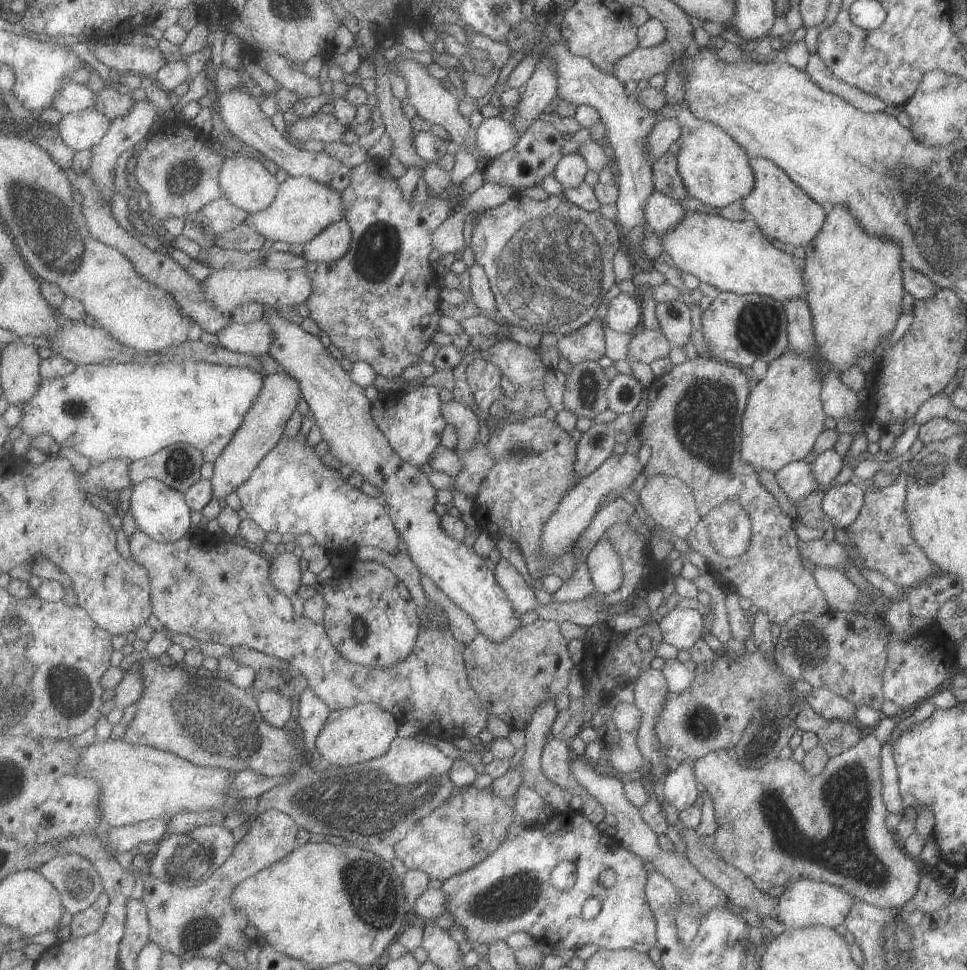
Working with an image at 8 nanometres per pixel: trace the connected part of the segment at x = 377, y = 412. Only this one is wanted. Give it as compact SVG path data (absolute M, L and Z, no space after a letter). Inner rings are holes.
M429 384L411 393L386 395L378 398L373 406L373 415L378 426L381 426L394 450L397 450L406 462L419 467L432 462L434 454L443 444L445 430L449 425L442 412L444 402L440 398L439 387Z

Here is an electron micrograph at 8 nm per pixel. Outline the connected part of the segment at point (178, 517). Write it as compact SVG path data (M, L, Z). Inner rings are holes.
M152 478L135 484L131 507L137 528L144 530L146 534L161 543L178 542L178 540L190 536L190 530L192 530L192 526L195 526L194 520L192 520L193 507L190 506L185 493L158 479Z

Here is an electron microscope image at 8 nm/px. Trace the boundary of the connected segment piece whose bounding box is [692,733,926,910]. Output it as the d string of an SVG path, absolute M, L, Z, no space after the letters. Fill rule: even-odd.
M874 733L866 735L862 738L856 746L845 750L838 756L832 756L828 759L826 768L818 774L818 776L810 776L806 774L805 768L802 763L794 761L793 758L781 759L779 756L774 758L772 762L768 762L760 768L751 768L744 766L741 762L738 762L738 756L736 756L736 750L715 750L709 752L704 758L695 760L692 770L694 770L695 779L701 782L705 786L705 790L711 795L713 800L715 818L718 822L718 830L714 834L715 838L715 850L716 854L720 858L724 858L730 866L738 868L740 872L748 876L754 884L762 892L768 892L770 888L774 886L784 886L790 884L790 882L796 882L800 878L812 879L815 881L824 881L828 884L833 884L846 890L848 894L851 894L859 901L867 902L868 904L877 906L880 910L888 910L889 908L902 908L906 906L906 902L912 902L914 894L918 892L918 884L922 878L922 873L925 871L925 864L919 859L913 859L903 846L898 845L898 837L894 830L888 828L886 824L886 816L889 812L884 804L884 798L882 797L882 779L880 771L880 750L882 750L882 744L876 738Z

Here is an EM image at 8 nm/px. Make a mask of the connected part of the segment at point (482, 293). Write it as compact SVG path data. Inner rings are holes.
M478 262L470 266L472 297L482 308L484 315L500 319L502 316L498 299L486 269Z

